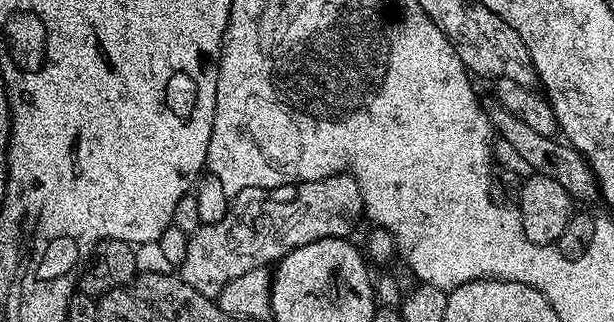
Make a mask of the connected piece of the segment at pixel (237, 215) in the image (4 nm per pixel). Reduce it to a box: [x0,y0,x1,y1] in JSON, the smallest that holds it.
[180,173,363,298]

